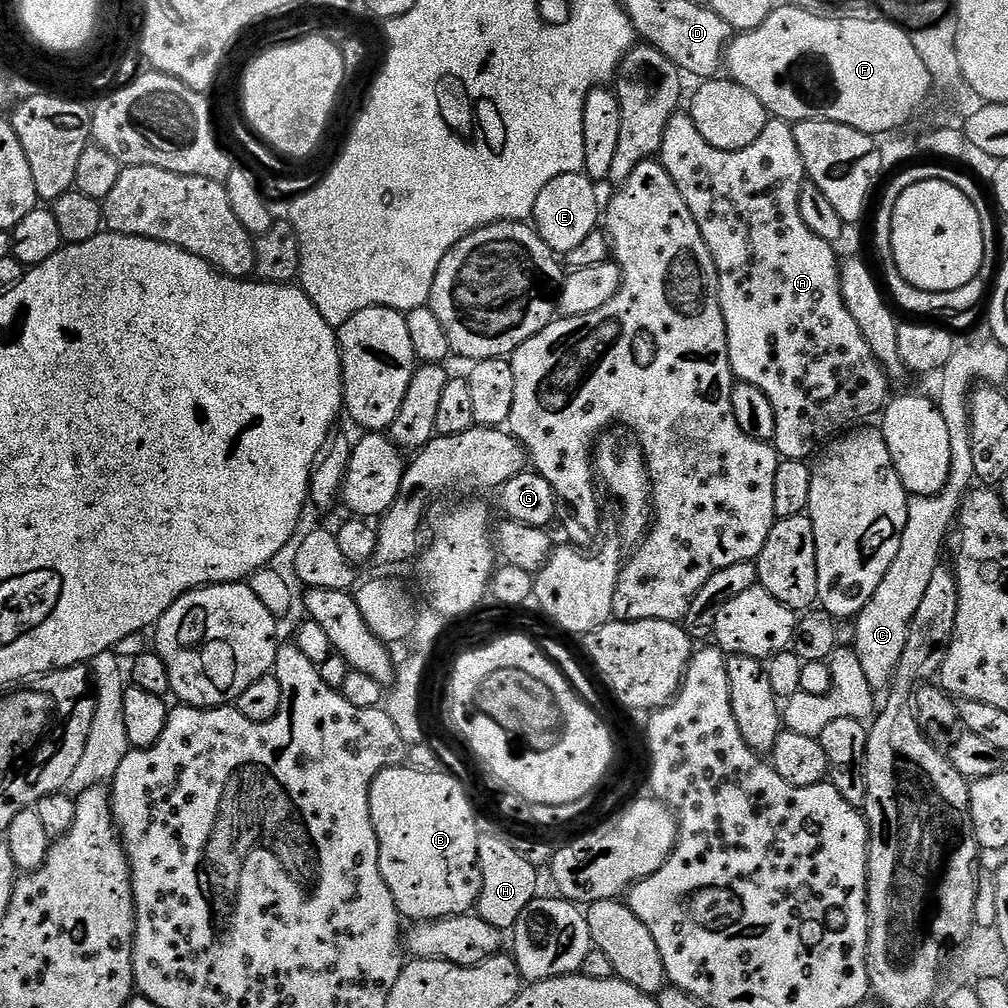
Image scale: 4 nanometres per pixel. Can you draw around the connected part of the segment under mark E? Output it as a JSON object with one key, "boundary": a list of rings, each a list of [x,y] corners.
{"boundary":[[[584,172],[562,174],[554,178],[554,182],[546,185],[546,190],[538,194],[538,202],[534,206],[531,219],[534,221],[536,233],[557,254],[566,254],[580,245],[591,232],[597,231],[602,220],[602,200],[596,193],[597,181],[589,178]]]}

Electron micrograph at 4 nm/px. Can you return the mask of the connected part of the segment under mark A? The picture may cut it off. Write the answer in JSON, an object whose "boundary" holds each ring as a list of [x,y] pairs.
{"boundary":[[[677,111],[670,118],[666,126],[666,134],[662,134],[662,146],[658,153],[660,165],[674,178],[674,186],[678,186],[686,206],[690,206],[690,214],[694,214],[694,222],[698,222],[698,230],[702,230],[702,238],[710,250],[718,270],[718,286],[720,287],[720,305],[722,318],[726,322],[726,342],[728,343],[728,357],[732,367],[732,375],[737,381],[758,386],[766,398],[770,398],[770,406],[774,406],[774,434],[776,435],[774,447],[785,460],[807,461],[808,456],[815,457],[821,446],[837,439],[841,434],[855,429],[861,422],[868,422],[872,415],[883,413],[889,399],[888,383],[890,377],[878,358],[873,356],[866,338],[862,338],[862,330],[858,330],[858,322],[854,322],[854,314],[846,310],[846,302],[842,298],[840,289],[840,264],[836,260],[836,252],[829,241],[818,238],[806,222],[802,222],[802,210],[798,206],[800,191],[806,183],[806,173],[802,154],[798,154],[798,142],[794,142],[793,125],[787,120],[769,119],[766,130],[758,134],[758,142],[750,142],[737,152],[718,150],[698,134],[698,126],[694,126],[691,115],[687,111]]]}

